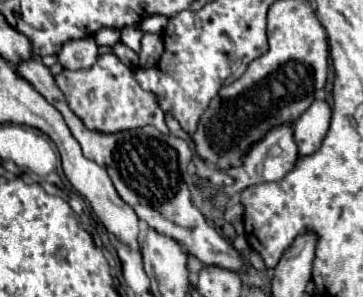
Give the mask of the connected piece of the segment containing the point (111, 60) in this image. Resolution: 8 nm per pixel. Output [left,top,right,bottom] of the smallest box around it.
[56,53,170,135]

